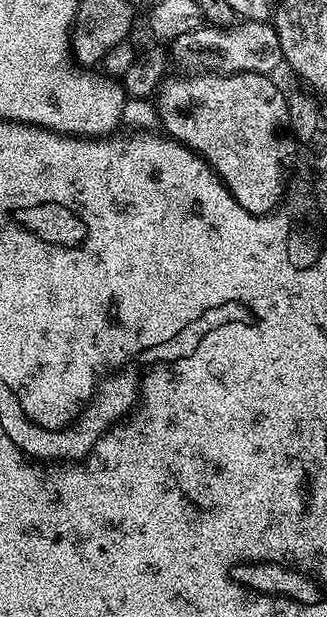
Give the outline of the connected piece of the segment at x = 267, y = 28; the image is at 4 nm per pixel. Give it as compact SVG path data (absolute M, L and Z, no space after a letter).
M241 20L224 28L203 24L198 30L183 32L183 36L173 39L171 43L171 62L174 67L177 65L181 69L178 71L181 72L203 74L255 72L256 74L272 75L273 69L277 65L280 67L283 59L279 36L274 26L268 21Z

